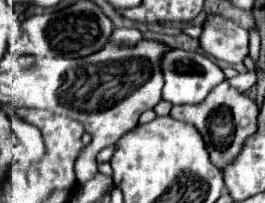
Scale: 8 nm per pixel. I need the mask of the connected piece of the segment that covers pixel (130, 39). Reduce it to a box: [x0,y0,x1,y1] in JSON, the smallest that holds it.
[110,27,142,45]

